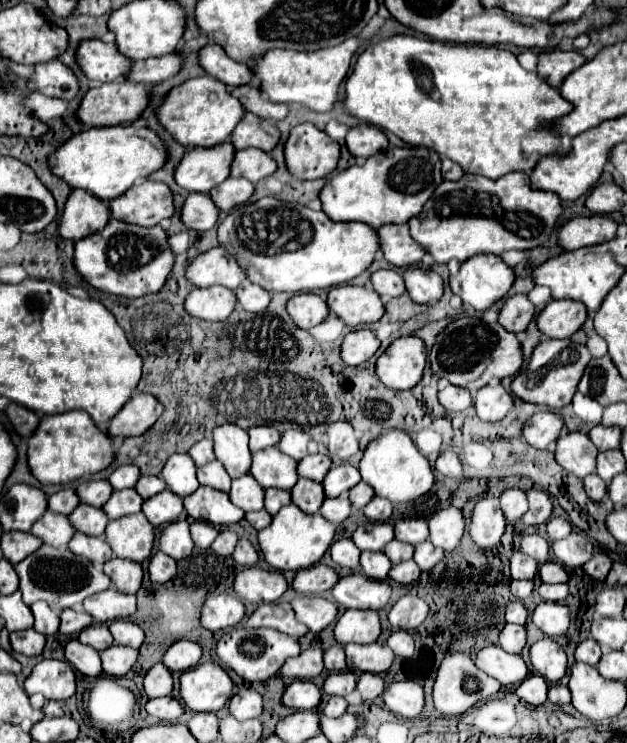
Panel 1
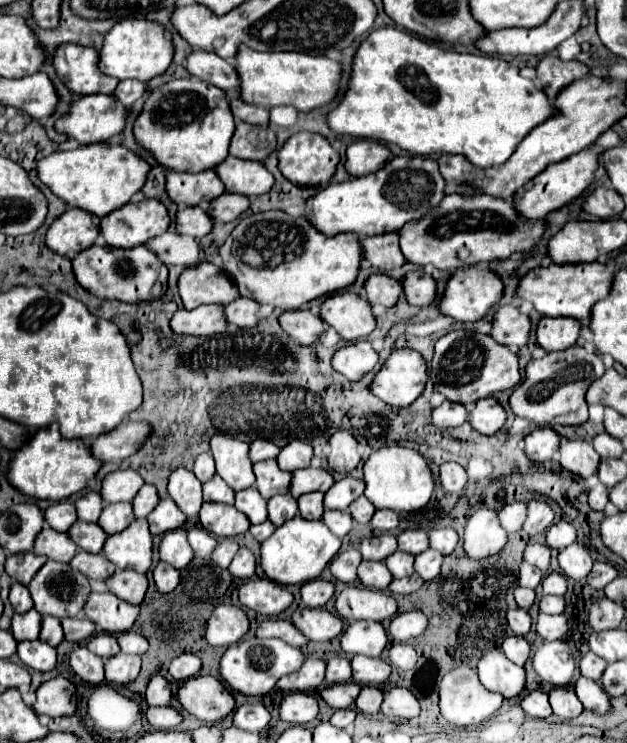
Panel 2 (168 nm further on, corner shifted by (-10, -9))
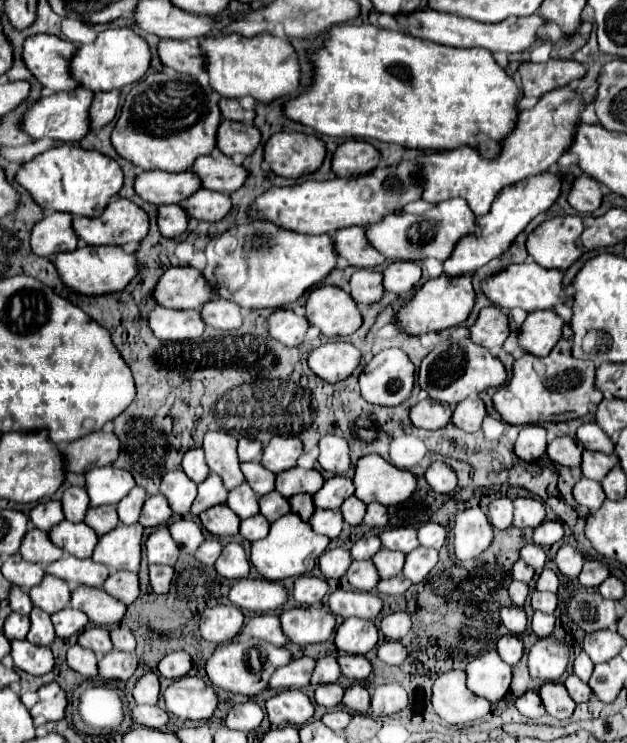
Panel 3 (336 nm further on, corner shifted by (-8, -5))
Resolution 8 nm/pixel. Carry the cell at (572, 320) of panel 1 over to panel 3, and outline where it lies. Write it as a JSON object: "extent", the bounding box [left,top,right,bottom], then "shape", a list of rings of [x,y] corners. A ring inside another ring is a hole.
{"extent":[520,310,564,356],"shape":[[[534,310],[522,324],[520,346],[526,352],[546,356],[562,338],[564,320],[554,310]]]}

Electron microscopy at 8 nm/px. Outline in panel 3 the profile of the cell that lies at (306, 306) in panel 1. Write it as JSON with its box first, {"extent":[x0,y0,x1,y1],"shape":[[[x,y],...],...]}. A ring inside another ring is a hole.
{"extent":[270,310,310,346],"shape":[[[276,310],[270,314],[270,334],[272,338],[278,338],[286,346],[300,346],[304,342],[304,336],[310,328],[310,322],[306,316],[296,314],[294,310]]]}

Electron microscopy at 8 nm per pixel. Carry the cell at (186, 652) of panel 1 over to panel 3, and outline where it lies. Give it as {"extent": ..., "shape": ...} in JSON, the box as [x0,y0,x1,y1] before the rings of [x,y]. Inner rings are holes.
{"extent":[158,650,192,680],"shape":[[[176,650],[176,652],[166,654],[158,664],[160,676],[170,678],[170,680],[186,676],[190,672],[190,668],[192,668],[192,656],[184,650]]]}

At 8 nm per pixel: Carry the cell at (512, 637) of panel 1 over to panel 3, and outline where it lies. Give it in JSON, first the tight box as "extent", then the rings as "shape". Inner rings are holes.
{"extent":[498,634,524,666],"shape":[[[506,634],[498,640],[498,654],[506,664],[510,664],[510,666],[518,664],[518,660],[522,658],[522,652],[524,652],[524,644],[518,636]]]}

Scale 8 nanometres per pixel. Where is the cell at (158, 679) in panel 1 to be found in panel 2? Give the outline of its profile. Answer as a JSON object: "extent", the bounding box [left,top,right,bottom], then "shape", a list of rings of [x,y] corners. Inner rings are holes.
{"extent":[146,676,172,706],"shape":[[[152,676],[146,688],[146,702],[150,706],[168,706],[170,698],[172,698],[170,682],[162,676]]]}

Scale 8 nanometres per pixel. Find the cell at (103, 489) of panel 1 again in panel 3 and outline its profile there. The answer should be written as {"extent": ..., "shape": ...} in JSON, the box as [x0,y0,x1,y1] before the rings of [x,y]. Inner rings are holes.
{"extent":[62,488,90,522],"shape":[[[68,488],[62,496],[62,506],[64,506],[64,516],[70,522],[82,522],[88,508],[90,508],[90,498],[84,488]]]}

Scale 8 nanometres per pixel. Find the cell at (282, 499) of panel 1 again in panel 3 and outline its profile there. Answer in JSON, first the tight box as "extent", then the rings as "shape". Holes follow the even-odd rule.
{"extent":[258,492,290,522],"shape":[[[270,492],[270,494],[264,494],[258,498],[258,504],[260,504],[260,514],[266,516],[268,522],[274,522],[276,518],[284,516],[290,512],[290,502],[288,498],[284,498],[280,492]]]}

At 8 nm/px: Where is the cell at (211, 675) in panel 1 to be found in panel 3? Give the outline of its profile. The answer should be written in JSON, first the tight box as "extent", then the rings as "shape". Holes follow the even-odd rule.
{"extent":[164,676,218,720],"shape":[[[196,676],[174,680],[164,692],[168,712],[182,720],[208,720],[218,708],[218,694],[214,686]]]}

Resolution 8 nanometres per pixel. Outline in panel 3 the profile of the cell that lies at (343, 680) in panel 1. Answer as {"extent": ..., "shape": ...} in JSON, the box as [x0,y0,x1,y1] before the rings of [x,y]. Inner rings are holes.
{"extent":[314,684,344,708],"shape":[[[324,684],[324,686],[318,686],[314,698],[324,708],[336,708],[336,706],[342,704],[344,686],[340,686],[340,684]]]}

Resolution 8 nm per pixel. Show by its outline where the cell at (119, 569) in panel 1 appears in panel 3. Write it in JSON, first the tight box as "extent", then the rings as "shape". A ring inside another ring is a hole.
{"extent":[104,570,140,604],"shape":[[[118,570],[112,576],[108,576],[108,580],[104,582],[104,590],[118,598],[120,602],[132,604],[140,594],[140,582],[136,574],[128,570]]]}

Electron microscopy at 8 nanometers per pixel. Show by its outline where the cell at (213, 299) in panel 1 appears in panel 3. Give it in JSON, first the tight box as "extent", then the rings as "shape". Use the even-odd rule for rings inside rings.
{"extent":[150,306,206,340],"shape":[[[156,306],[150,314],[150,328],[160,340],[190,340],[200,338],[206,324],[200,310],[170,310]]]}

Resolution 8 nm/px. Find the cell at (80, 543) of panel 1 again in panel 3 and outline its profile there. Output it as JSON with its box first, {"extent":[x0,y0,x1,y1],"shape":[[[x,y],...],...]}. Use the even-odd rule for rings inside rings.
{"extent":[46,554,108,588],"shape":[[[64,554],[60,560],[52,562],[46,568],[48,574],[56,574],[58,578],[64,578],[70,584],[86,584],[94,588],[102,588],[102,584],[108,578],[108,568],[102,564],[96,564],[92,558],[76,558],[72,554]]]}

